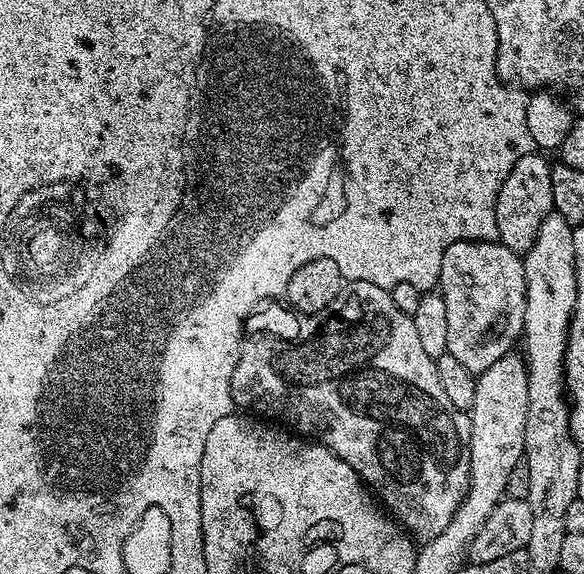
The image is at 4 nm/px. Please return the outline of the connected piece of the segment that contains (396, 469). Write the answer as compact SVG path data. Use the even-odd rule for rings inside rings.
M369 281L344 282L339 300L332 307L328 307L327 310L316 315L301 315L287 305L275 306L279 305L260 306L252 311L251 316L243 325L243 344L239 350L239 362L231 378L232 404L244 412L254 413L267 421L274 421L308 440L323 444L359 474L359 478L374 492L378 502L394 516L404 531L414 536L420 544L431 543L433 537L445 533L445 527L449 525L449 521L453 521L453 513L457 513L457 509L462 505L465 493L469 489L471 417L468 412L457 409L457 405L453 405L453 401L449 401L445 389L441 389L435 360L427 356L425 349L421 349L421 341L417 337L417 329L413 325L411 316L401 313L401 309L397 309L397 305L393 305L393 297L388 288L369 285Z

